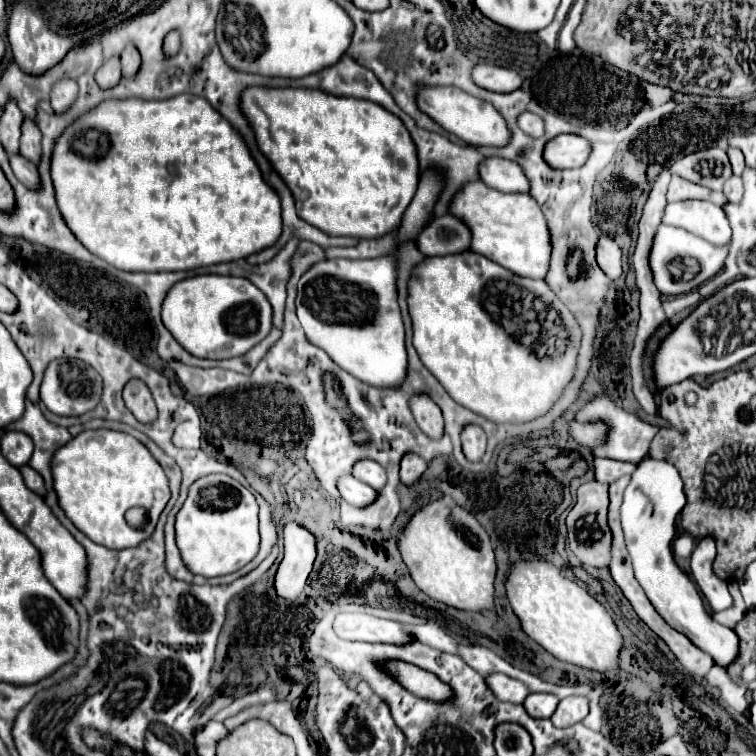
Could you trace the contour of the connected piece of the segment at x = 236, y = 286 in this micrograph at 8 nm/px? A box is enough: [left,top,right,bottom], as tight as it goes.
[162,274,272,360]

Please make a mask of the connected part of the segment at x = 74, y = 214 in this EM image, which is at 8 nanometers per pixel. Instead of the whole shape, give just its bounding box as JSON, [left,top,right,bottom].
[50,94,282,272]

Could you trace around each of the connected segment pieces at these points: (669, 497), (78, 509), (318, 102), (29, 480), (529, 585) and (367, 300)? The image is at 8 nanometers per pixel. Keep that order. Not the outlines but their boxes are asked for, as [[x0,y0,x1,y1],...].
[[620,458,740,668],[50,428,170,550],[238,88,418,238],[20,466,46,496],[504,560,622,670],[296,256,406,388]]

